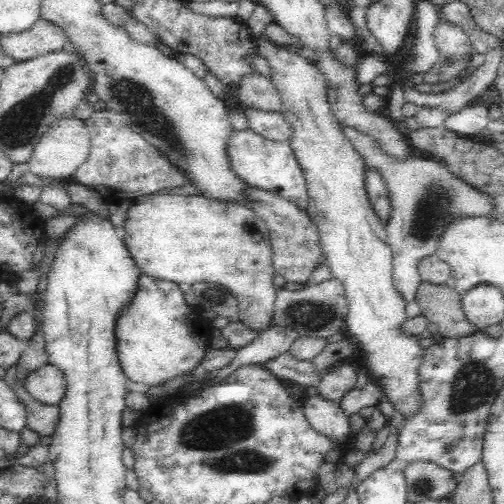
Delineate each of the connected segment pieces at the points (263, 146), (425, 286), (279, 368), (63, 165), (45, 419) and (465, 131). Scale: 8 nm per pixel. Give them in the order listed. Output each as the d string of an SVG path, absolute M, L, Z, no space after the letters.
M232 126L225 140L225 161L228 170L241 182L269 190L302 211L308 206L305 178L287 141L266 138L250 127L236 130Z
M420 280L414 298L421 315L434 322L444 337L464 336L476 330L464 316L461 296L447 282Z
M290 351L281 352L277 357L268 360L266 366L279 379L291 380L302 386L315 386L320 380L313 373L309 360L300 360Z
M74 114L56 118L51 122L42 138L36 143L33 154L28 160L29 172L39 177L52 178L52 180L70 177L73 170L78 168L81 162L84 162L89 153L90 145L90 133L82 118L78 118Z
M15 366L7 369L4 376L7 381L14 387L16 394L20 397L20 401L25 404L27 410L27 425L34 429L41 436L51 435L60 420L60 409L57 404L44 404L32 398L27 391L23 388L17 388L13 384L13 374L15 373Z
M478 97L457 114L446 118L445 126L460 135L481 138L480 131L490 121L489 106L489 102Z

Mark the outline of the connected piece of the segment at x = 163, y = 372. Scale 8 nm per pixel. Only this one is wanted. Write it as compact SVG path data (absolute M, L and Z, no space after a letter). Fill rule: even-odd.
M138 273L133 293L121 304L113 320L114 348L126 378L150 386L198 365L206 352L208 334L202 334L202 324L194 322L198 314L192 310L192 305L186 302L184 288L184 284Z

